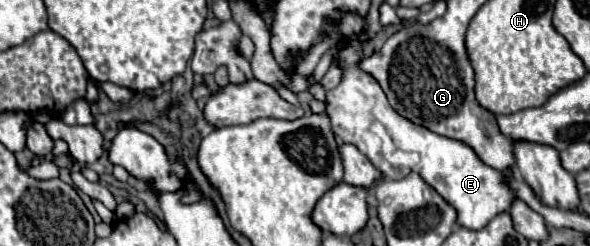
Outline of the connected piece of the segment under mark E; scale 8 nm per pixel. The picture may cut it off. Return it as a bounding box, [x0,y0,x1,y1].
[327,38,517,230]

